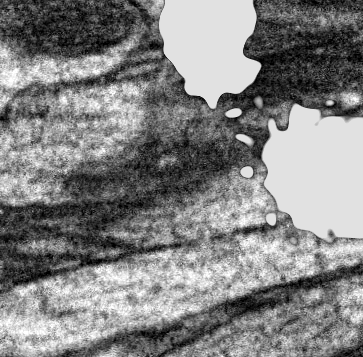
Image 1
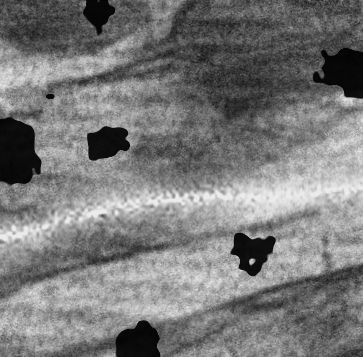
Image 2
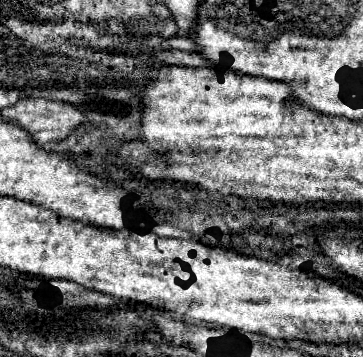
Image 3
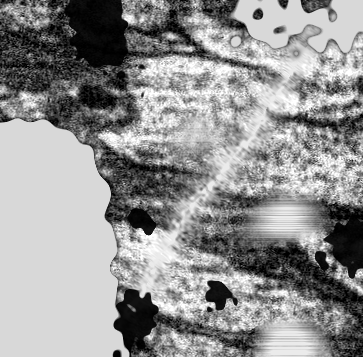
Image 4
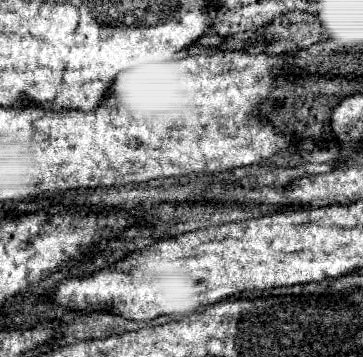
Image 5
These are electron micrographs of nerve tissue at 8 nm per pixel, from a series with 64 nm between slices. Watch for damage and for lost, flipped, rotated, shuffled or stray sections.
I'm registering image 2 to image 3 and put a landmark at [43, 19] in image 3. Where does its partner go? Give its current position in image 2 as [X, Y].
[312, 20]

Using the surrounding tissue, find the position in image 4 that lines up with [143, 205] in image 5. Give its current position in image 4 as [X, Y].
[211, 210]

